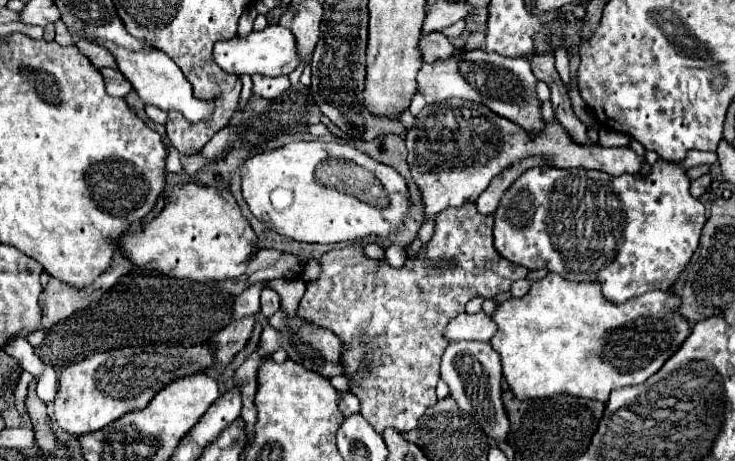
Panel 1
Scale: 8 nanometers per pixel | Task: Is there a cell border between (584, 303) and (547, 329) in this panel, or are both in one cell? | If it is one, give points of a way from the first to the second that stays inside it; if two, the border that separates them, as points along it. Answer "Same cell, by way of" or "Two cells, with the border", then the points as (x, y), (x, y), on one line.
Same cell, by way of (562, 308)

